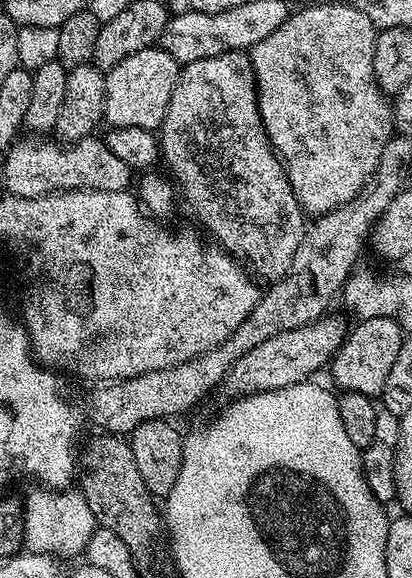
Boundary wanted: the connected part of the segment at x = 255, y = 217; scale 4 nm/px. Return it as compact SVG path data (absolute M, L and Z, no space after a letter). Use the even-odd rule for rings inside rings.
M247 51L227 52L183 65L180 78L172 87L170 106L159 126L158 139L160 154L163 163L168 163L171 179L208 227L207 235L228 255L247 265L261 281L275 282L284 277L304 237L306 213L296 201L284 163L268 141L258 110L251 55Z

